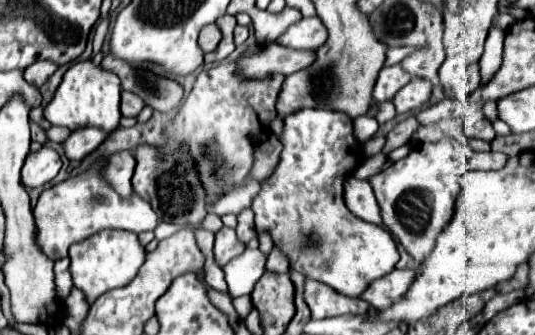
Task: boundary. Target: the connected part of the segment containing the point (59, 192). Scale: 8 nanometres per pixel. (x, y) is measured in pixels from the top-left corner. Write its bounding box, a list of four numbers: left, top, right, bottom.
[33,157,159,261]

